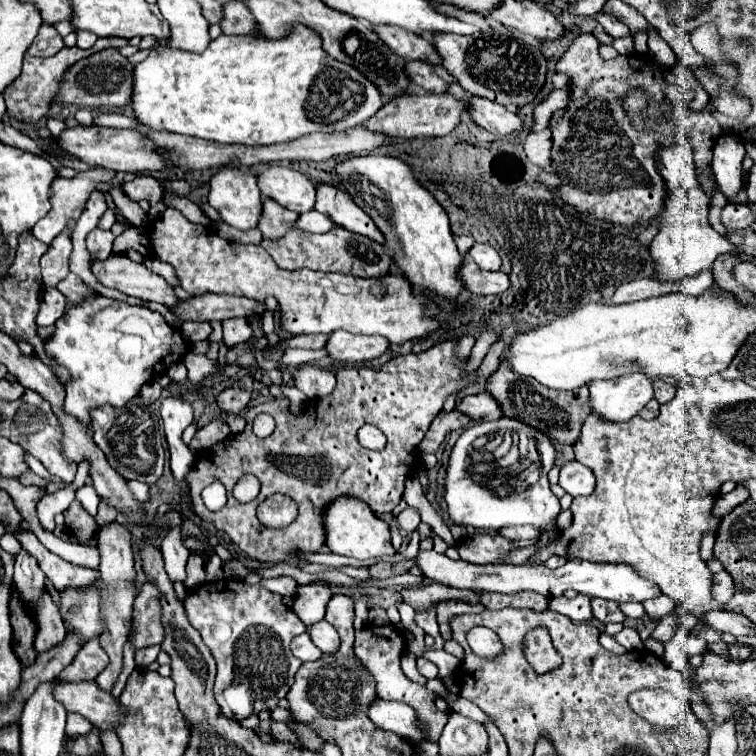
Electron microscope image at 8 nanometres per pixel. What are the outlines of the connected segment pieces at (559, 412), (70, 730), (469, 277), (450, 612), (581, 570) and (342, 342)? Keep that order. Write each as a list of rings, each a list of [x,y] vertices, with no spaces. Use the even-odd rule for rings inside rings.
[[[502,364],[498,372],[494,372],[488,380],[488,392],[498,400],[498,404],[504,410],[504,416],[520,420],[524,424],[530,424],[542,432],[546,432],[552,440],[558,444],[574,444],[580,436],[580,428],[584,418],[590,414],[588,406],[588,386],[582,386],[574,392],[560,392],[560,390],[550,390],[542,384],[538,384],[532,378],[514,374]]]
[[[68,714],[68,722],[66,722],[66,736],[68,736],[68,738],[86,736],[90,730],[92,730],[92,724],[86,722],[82,716]]]
[[[472,260],[462,262],[458,270],[458,280],[462,282],[468,294],[482,294],[482,296],[500,294],[510,286],[510,278],[504,272],[480,270]]]
[[[444,600],[438,604],[438,624],[440,624],[440,634],[446,640],[450,640],[450,626],[448,620],[456,614],[470,614],[470,612],[482,612],[482,604],[468,604],[462,600]]]
[[[434,550],[420,552],[416,558],[418,568],[424,572],[426,578],[452,586],[452,588],[464,588],[464,590],[486,590],[486,592],[506,592],[514,594],[520,590],[532,590],[538,594],[544,594],[548,598],[562,596],[564,590],[576,590],[580,594],[586,594],[590,598],[604,598],[614,602],[644,602],[648,598],[660,596],[660,588],[652,584],[650,580],[638,576],[634,568],[628,568],[626,564],[594,564],[586,560],[568,560],[562,568],[550,570],[544,564],[542,566],[506,566],[506,564],[486,564],[476,566],[468,564],[464,560],[450,560],[444,554],[438,554]]]
[[[344,330],[332,332],[326,350],[334,362],[358,364],[382,356],[390,348],[384,336],[356,336]]]

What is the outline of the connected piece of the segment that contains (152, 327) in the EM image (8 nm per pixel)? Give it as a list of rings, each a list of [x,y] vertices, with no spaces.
[[[104,296],[72,306],[56,322],[52,340],[46,342],[46,352],[72,374],[72,382],[66,384],[64,408],[84,424],[90,424],[92,408],[102,404],[126,404],[156,372],[182,360],[186,348],[188,342],[184,336],[158,312]]]

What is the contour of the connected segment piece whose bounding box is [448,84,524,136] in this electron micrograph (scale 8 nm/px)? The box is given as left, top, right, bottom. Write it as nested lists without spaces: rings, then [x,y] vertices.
[[[458,84],[450,86],[448,94],[454,94],[456,98],[468,100],[468,104],[470,104],[470,118],[472,118],[476,124],[480,124],[482,128],[486,128],[488,132],[492,132],[492,134],[508,136],[508,134],[514,134],[514,132],[522,130],[522,126],[524,126],[518,114],[508,112],[504,106],[492,104],[492,102],[486,100],[486,98],[472,96],[472,94],[464,92],[464,88],[458,86]]]

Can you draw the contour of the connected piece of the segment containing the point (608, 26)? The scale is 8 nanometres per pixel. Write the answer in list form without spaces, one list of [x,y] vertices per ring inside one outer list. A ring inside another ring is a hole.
[[[600,12],[596,14],[596,20],[602,24],[602,28],[612,36],[612,38],[618,38],[618,36],[626,36],[630,30],[626,28],[626,24],[622,24],[616,16],[608,16],[608,12]]]

